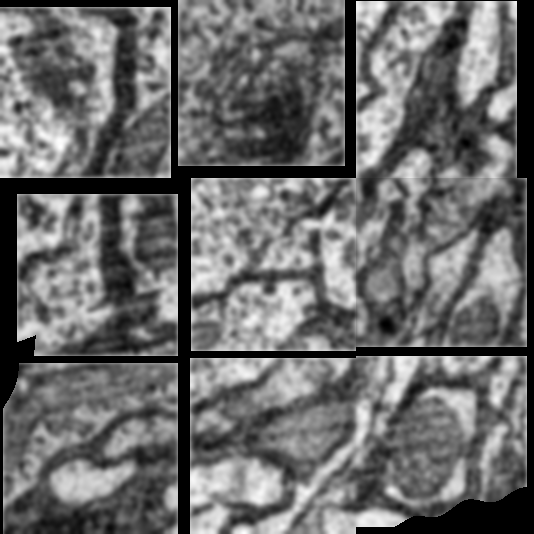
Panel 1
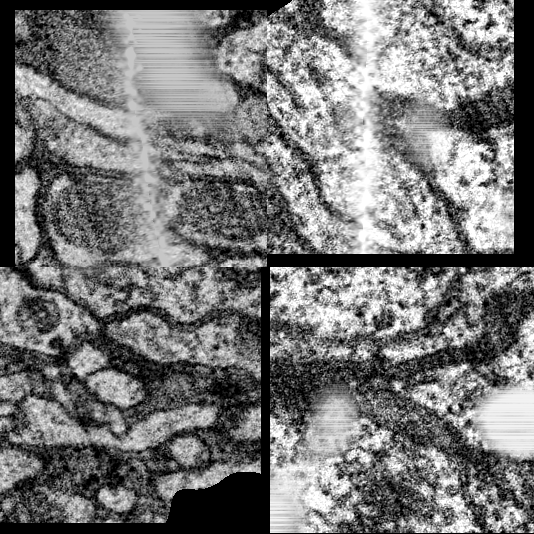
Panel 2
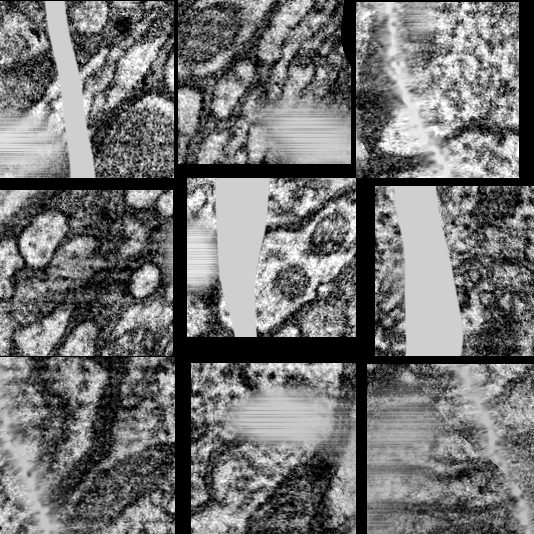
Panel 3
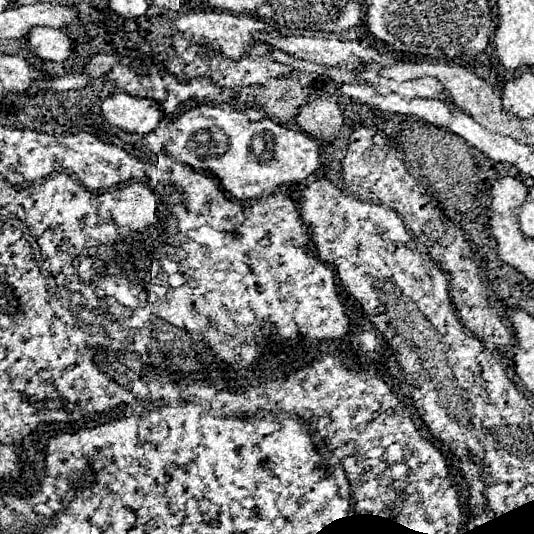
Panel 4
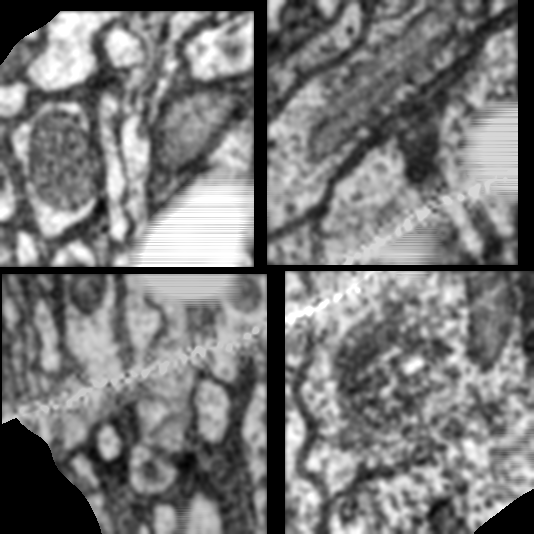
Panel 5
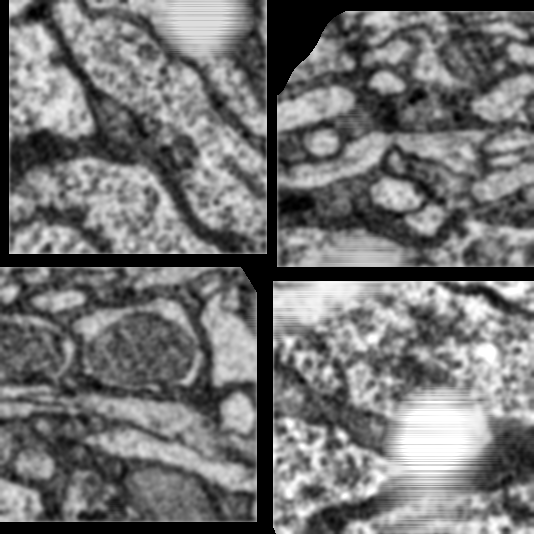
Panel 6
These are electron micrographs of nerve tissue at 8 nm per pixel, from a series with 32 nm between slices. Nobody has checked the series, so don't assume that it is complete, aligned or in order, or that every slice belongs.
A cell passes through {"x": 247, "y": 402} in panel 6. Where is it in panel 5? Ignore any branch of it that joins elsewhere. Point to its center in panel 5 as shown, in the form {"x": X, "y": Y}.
{"x": 123, "y": 51}

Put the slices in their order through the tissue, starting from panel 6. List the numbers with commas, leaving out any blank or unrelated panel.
6, 2, 4, 3, 1, 5

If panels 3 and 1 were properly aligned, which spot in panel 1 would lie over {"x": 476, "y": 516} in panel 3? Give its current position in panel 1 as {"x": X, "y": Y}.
{"x": 219, "y": 446}

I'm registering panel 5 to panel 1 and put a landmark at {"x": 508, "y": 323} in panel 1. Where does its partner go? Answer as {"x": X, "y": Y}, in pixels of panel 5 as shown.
{"x": 61, "y": 304}

